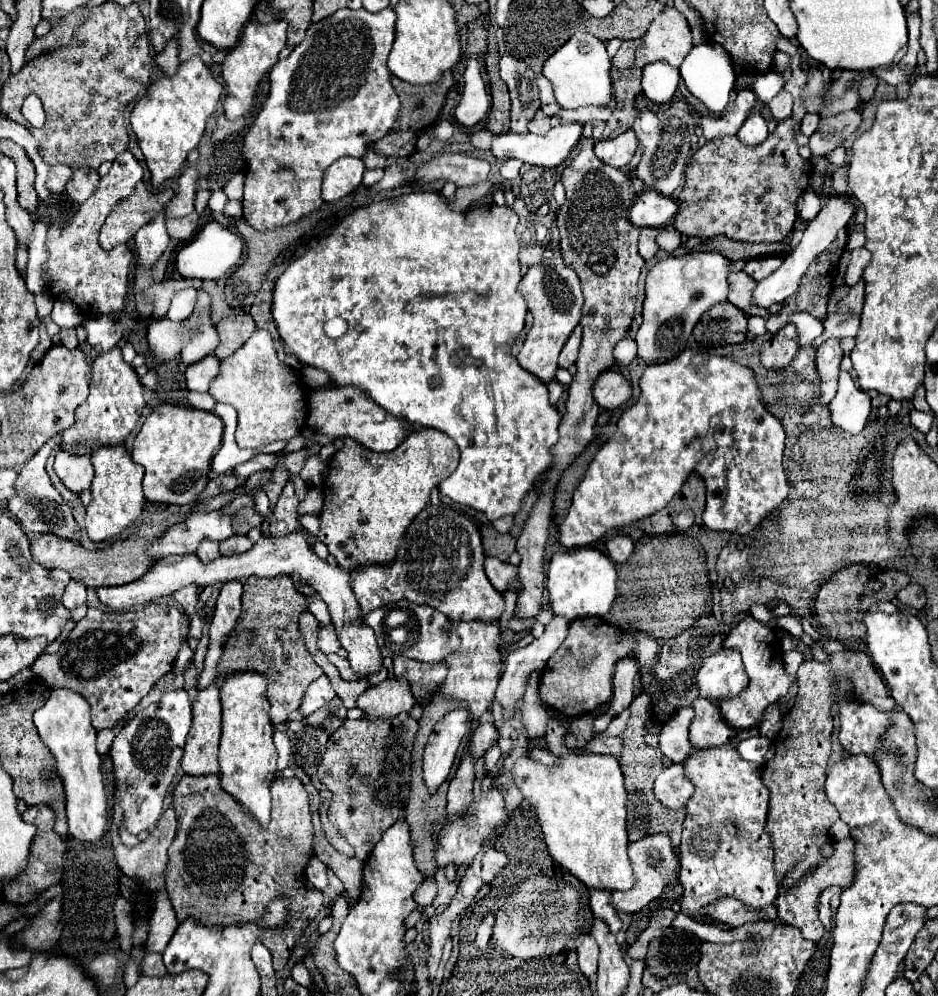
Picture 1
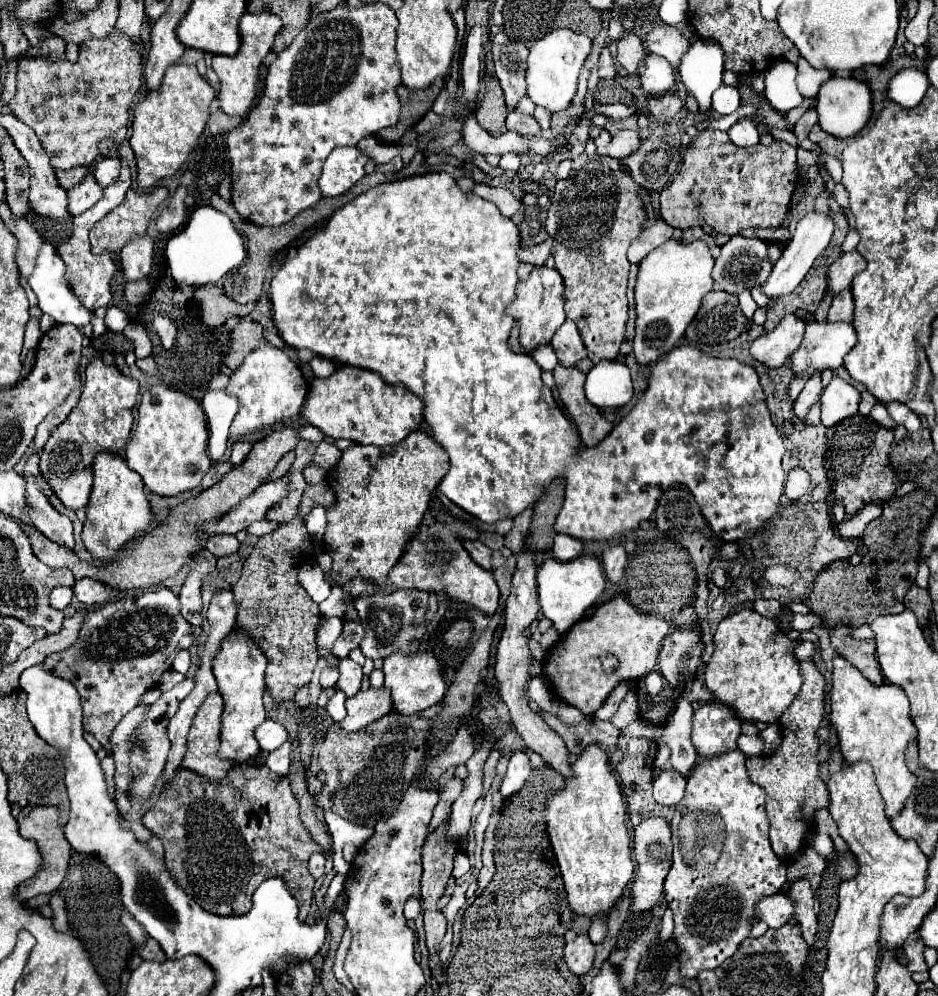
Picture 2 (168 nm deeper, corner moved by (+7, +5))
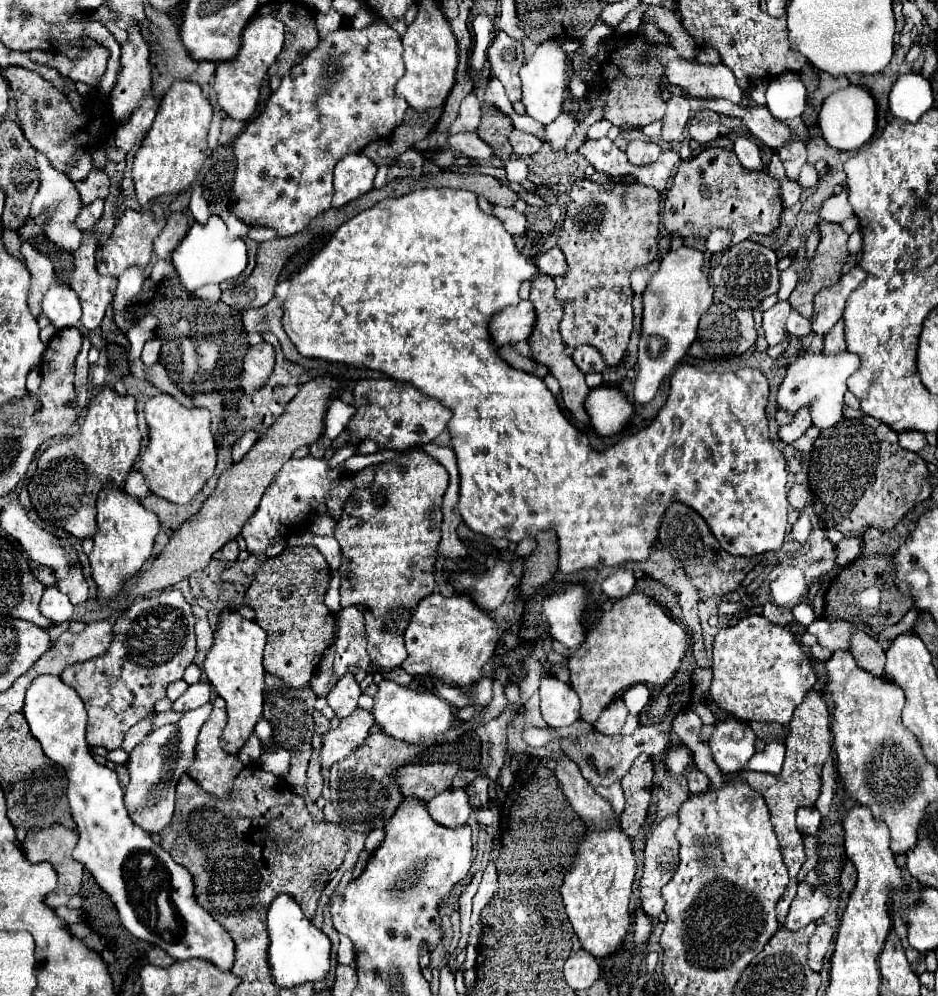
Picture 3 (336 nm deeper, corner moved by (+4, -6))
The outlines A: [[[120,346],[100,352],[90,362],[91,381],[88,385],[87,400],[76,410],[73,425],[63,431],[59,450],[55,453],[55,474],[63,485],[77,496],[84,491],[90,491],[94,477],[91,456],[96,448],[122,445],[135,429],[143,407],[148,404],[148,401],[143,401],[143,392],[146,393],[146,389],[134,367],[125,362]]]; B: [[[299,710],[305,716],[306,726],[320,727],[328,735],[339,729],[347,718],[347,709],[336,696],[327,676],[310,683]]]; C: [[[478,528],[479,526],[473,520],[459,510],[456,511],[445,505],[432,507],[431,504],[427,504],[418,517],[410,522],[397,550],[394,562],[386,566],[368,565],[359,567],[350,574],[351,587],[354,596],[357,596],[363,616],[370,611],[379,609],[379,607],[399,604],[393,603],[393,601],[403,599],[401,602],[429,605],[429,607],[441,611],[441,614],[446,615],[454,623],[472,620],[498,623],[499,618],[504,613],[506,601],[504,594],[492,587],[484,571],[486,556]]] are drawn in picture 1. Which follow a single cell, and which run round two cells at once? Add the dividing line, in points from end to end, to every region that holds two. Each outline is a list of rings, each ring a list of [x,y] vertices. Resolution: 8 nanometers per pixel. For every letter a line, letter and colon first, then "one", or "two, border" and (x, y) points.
A: one
B: two, border (335, 695), (318, 709), (305, 716)
C: one

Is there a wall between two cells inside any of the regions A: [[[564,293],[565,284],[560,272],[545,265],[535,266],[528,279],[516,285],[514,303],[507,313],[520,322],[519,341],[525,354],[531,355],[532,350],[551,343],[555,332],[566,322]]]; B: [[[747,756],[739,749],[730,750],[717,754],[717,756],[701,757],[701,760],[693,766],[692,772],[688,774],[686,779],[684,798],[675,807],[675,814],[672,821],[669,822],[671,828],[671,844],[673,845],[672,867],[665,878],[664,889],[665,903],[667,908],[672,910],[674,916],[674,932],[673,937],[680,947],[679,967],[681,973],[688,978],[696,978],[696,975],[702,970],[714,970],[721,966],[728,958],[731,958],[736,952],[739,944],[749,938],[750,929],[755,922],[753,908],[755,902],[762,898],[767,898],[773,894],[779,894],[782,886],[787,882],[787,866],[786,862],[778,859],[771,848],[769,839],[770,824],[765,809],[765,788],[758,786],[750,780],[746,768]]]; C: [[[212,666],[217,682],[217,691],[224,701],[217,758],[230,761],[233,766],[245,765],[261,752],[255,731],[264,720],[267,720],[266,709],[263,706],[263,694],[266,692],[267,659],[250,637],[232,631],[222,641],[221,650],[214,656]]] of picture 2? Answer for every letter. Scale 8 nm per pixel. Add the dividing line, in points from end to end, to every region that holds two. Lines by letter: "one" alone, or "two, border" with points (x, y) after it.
A: one
B: one
C: one

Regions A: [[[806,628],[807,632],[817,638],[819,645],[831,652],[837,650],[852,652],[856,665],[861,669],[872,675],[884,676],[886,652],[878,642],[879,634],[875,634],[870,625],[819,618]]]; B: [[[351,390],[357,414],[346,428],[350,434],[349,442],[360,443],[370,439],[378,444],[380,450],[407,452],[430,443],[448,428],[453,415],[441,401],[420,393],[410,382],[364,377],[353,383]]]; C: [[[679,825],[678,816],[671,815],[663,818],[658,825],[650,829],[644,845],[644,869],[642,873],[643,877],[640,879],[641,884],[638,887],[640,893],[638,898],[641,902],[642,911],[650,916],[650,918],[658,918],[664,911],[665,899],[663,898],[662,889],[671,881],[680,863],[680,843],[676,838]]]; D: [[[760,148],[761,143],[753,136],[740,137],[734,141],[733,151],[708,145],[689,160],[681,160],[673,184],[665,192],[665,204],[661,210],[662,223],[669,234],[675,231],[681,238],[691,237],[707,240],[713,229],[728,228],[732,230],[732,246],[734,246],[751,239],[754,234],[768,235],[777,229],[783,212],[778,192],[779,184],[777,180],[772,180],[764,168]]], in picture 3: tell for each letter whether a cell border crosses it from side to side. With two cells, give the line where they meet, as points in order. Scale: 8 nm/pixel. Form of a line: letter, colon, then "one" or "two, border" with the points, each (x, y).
A: two, border (877, 640), (862, 631), (855, 632), (852, 635), (848, 651)
B: one
C: one
D: two, border (734, 150), (734, 154), (744, 168), (749, 171), (764, 169)

